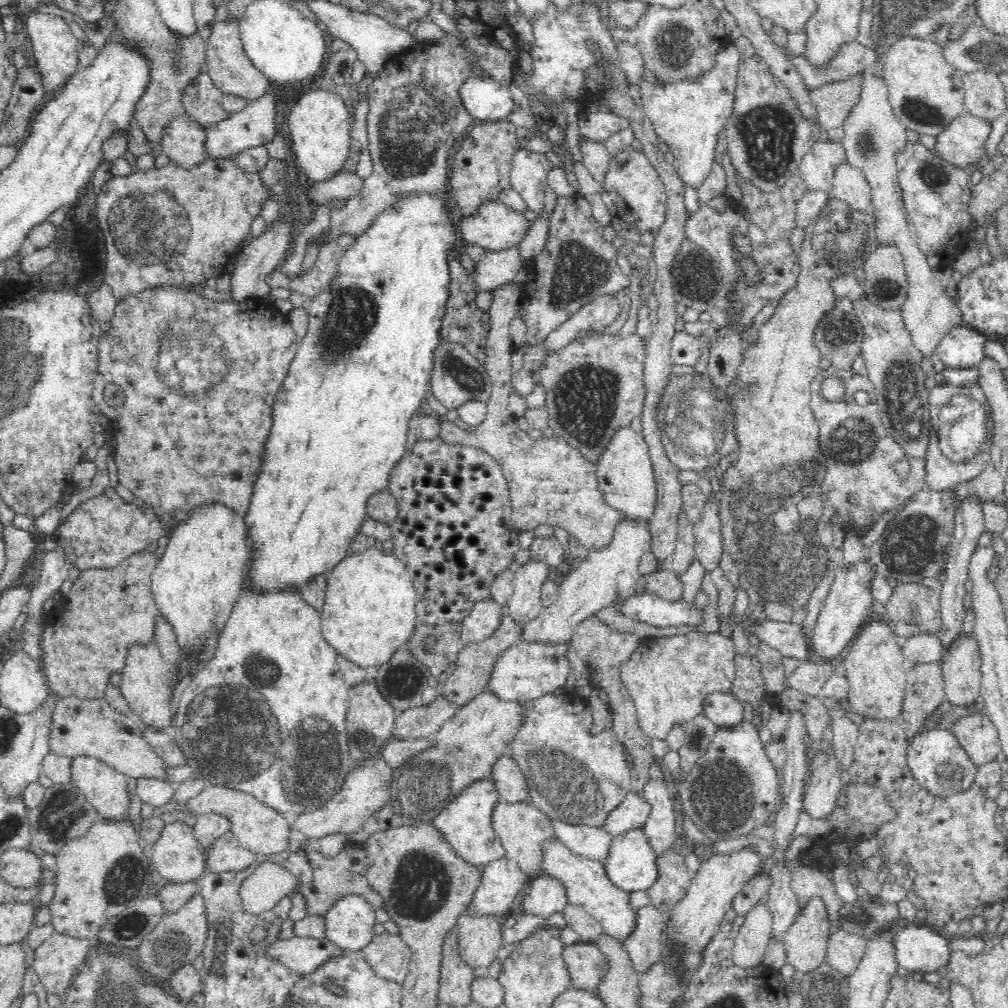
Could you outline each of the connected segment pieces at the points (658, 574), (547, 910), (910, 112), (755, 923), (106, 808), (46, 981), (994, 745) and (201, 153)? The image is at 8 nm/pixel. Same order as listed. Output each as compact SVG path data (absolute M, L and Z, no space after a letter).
M670 566L657 567L653 572L641 578L641 585L660 598L668 601L676 601L681 598L683 593L681 575L678 576Z
M535 876L529 880L528 894L522 900L524 915L546 918L561 912L567 906L566 889L558 881Z
M904 34L888 45L881 60L884 62L882 78L889 92L890 104L907 130L936 137L958 115L965 113L961 72L946 61L940 45L933 39L918 39Z
M759 902L744 916L744 924L737 929L734 962L744 967L762 964L772 935L773 915L766 902Z
M74 755L70 758L71 780L76 783L77 790L82 792L84 797L92 804L99 816L103 818L122 818L128 814L130 797L126 776L114 769L112 765L92 755Z
M55 930L33 949L33 974L39 975L47 994L64 996L92 943Z
M983 712L962 716L951 731L977 767L993 761L1002 750L996 725Z
M176 118L166 126L158 152L166 154L171 163L184 169L208 160L207 129L192 118Z

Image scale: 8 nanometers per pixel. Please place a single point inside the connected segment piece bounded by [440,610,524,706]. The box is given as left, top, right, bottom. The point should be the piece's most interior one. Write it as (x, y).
(467, 679)

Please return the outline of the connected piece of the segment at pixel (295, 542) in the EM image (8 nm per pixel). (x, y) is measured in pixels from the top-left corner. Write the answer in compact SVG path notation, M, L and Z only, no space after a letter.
M406 194L402 196L396 202L396 206L388 208L378 214L378 216L372 220L370 228L366 229L364 234L356 237L345 249L343 257L338 264L338 272L332 278L329 286L326 286L320 293L313 296L311 299L310 307L307 309L309 316L307 333L301 338L300 346L296 351L296 355L290 364L288 374L284 378L284 383L280 386L280 391L274 400L272 406L272 426L270 428L270 434L268 434L268 440L265 443L265 449L263 452L261 465L256 475L256 480L253 482L252 498L250 499L250 506L244 513L245 523L247 526L246 540L249 542L249 560L246 562L246 569L243 570L241 590L249 590L251 594L266 594L266 592L274 592L274 590L290 590L290 588L300 588L304 584L310 583L314 578L318 576L326 575L331 569L333 569L345 556L350 554L349 546L352 544L354 537L360 532L361 524L365 521L367 516L368 500L377 493L386 490L389 481L390 473L393 466L405 455L406 446L408 441L409 422L412 415L420 409L425 408L426 391L429 385L430 376L432 374L433 356L434 350L438 346L441 337L439 336L439 330L441 327L440 319L444 314L446 308L446 301L449 295L448 281L449 281L449 268L447 263L447 252L452 251L454 245L457 243L458 238L455 236L455 232L452 226L452 218L450 212L446 207L444 201L438 198L435 194Z

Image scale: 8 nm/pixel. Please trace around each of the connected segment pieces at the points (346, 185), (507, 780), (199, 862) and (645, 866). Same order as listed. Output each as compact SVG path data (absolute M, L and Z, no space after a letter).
M340 173L331 179L316 181L308 188L312 204L326 204L335 199L358 199L364 180L354 173Z
M499 756L491 766L491 781L500 800L509 803L528 801L524 778L517 772L517 766L508 756Z
M179 815L180 819L176 822L164 823L161 828L162 834L156 843L150 846L152 849L152 868L157 872L157 876L174 884L198 880L206 873L205 852L198 847L193 827L184 823L182 815Z
M630 829L621 835L611 838L608 851L601 854L606 877L616 889L626 891L628 894L633 891L646 891L658 878L656 869L657 854L648 845L648 839L644 837L641 829Z

